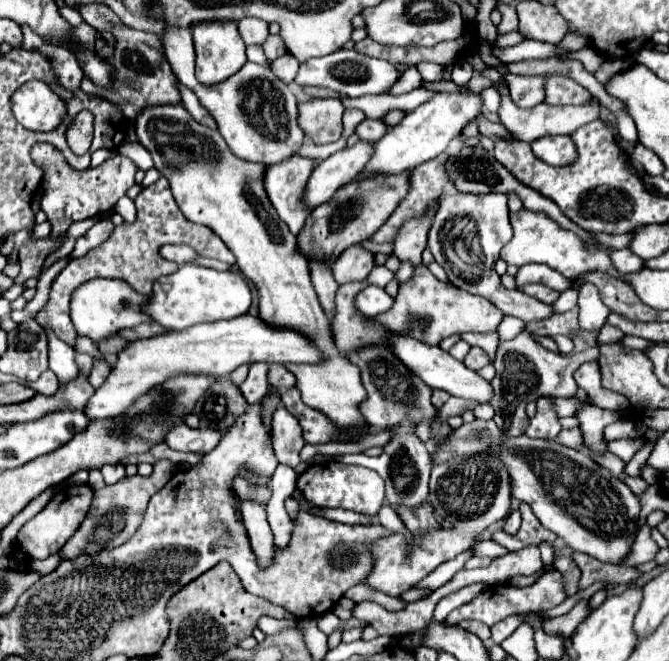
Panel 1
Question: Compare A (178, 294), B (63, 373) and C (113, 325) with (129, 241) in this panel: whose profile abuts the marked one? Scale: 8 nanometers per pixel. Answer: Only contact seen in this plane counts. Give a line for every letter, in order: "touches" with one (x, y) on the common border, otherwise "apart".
A: touches (160, 278)
B: touches (57, 334)
C: touches (94, 280)

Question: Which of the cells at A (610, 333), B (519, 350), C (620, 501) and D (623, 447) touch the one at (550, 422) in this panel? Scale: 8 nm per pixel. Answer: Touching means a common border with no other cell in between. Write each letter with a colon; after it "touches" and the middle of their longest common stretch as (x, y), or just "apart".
A: apart
B: touches (545, 396)
C: touches (539, 438)
D: apart

